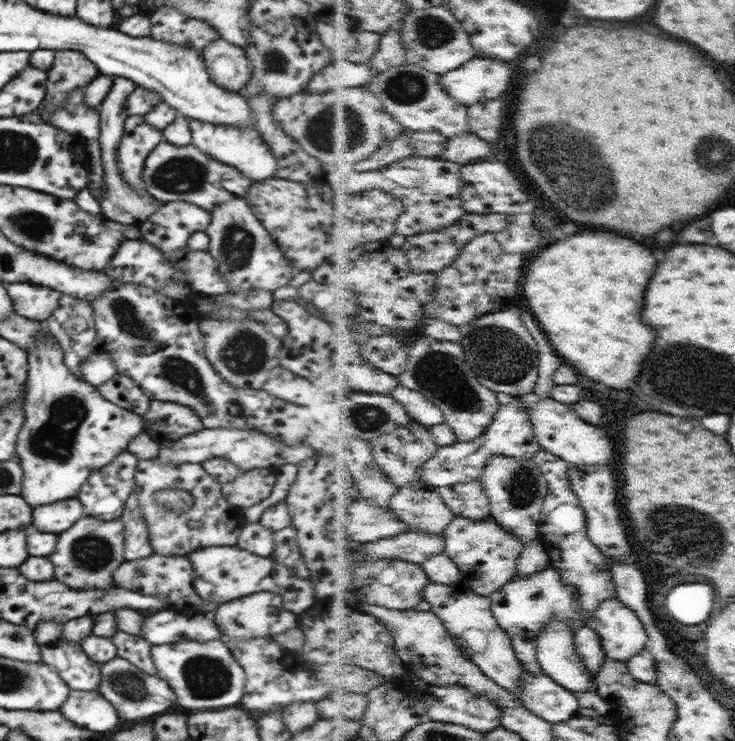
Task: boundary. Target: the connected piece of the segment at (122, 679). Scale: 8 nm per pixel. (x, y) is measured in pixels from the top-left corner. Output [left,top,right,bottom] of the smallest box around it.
[99,658,175,724]

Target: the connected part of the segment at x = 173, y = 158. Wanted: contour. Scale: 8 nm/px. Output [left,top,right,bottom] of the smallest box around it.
[142,141,252,211]

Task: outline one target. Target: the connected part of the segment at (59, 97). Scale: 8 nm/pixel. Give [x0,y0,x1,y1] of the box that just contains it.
[37,50,98,114]

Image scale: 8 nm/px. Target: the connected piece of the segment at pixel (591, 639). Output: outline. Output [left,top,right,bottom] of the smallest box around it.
[576,624,608,677]

